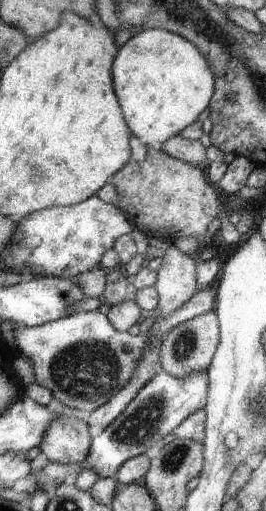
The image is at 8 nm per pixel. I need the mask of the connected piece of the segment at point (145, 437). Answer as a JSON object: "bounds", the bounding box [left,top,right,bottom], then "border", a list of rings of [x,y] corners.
{"bounds":[30,372,210,492],"border":[[[166,372],[156,374],[134,394],[130,404],[122,410],[122,414],[118,414],[110,422],[110,426],[106,426],[102,434],[94,438],[90,446],[90,454],[86,454],[82,462],[58,464],[58,462],[48,462],[40,458],[30,472],[30,482],[32,482],[30,490],[48,492],[48,488],[52,486],[58,488],[60,484],[66,482],[68,476],[72,474],[80,476],[84,468],[94,470],[98,474],[98,480],[112,478],[112,476],[116,478],[118,470],[122,470],[122,466],[130,462],[130,458],[142,456],[152,446],[162,446],[162,438],[166,438],[166,434],[172,434],[176,426],[182,426],[182,422],[186,422],[186,418],[190,418],[192,414],[198,414],[198,410],[206,410],[208,392],[210,392],[210,384],[208,384],[206,372],[188,374],[186,378],[174,378]]]}

